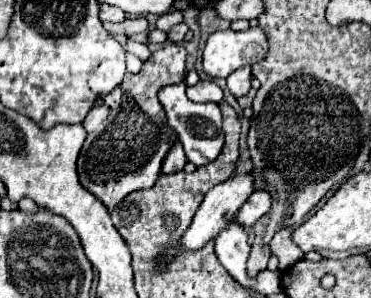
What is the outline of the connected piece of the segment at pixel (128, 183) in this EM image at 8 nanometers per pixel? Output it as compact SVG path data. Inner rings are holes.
M166 44L144 62L138 74L126 74L112 92L102 94L82 122L88 136L78 156L78 178L108 210L114 210L130 192L154 186L160 176L162 158L178 138L166 126L166 112L158 102L158 90L184 80L184 60L186 50L182 46Z

